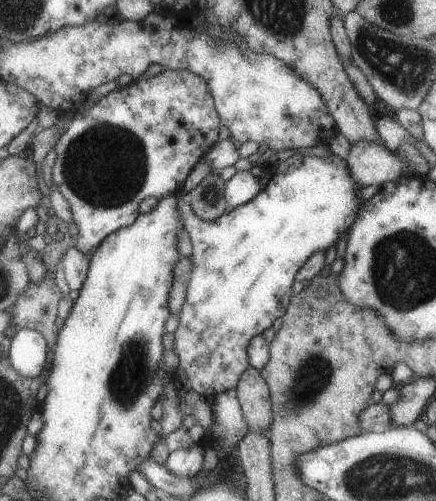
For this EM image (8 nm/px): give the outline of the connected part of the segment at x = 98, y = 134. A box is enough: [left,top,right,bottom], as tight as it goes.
[51,69,222,256]

